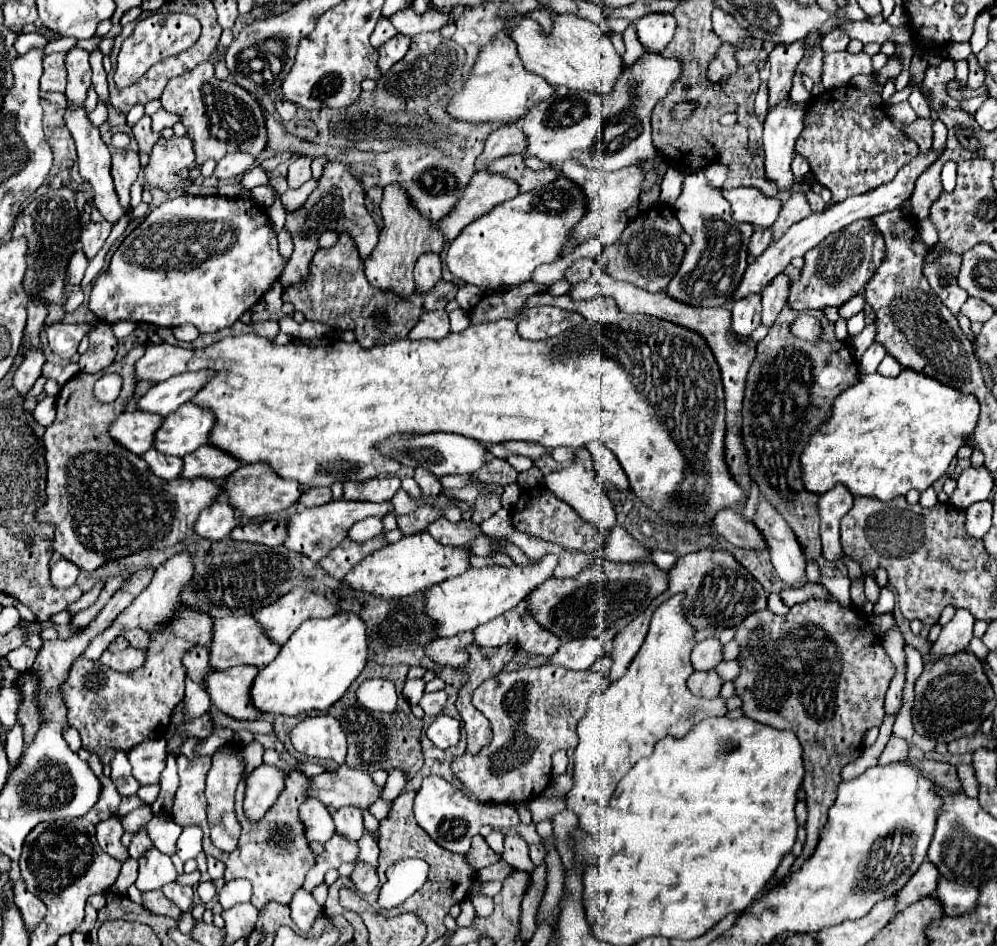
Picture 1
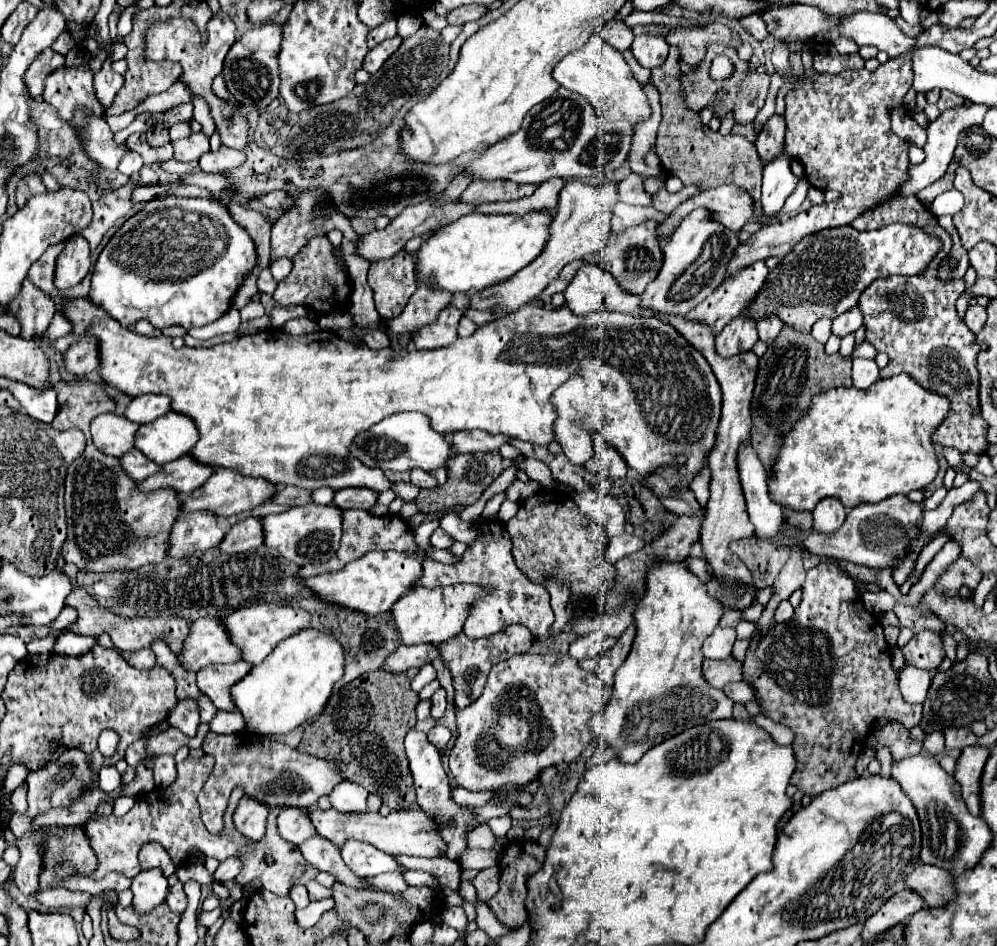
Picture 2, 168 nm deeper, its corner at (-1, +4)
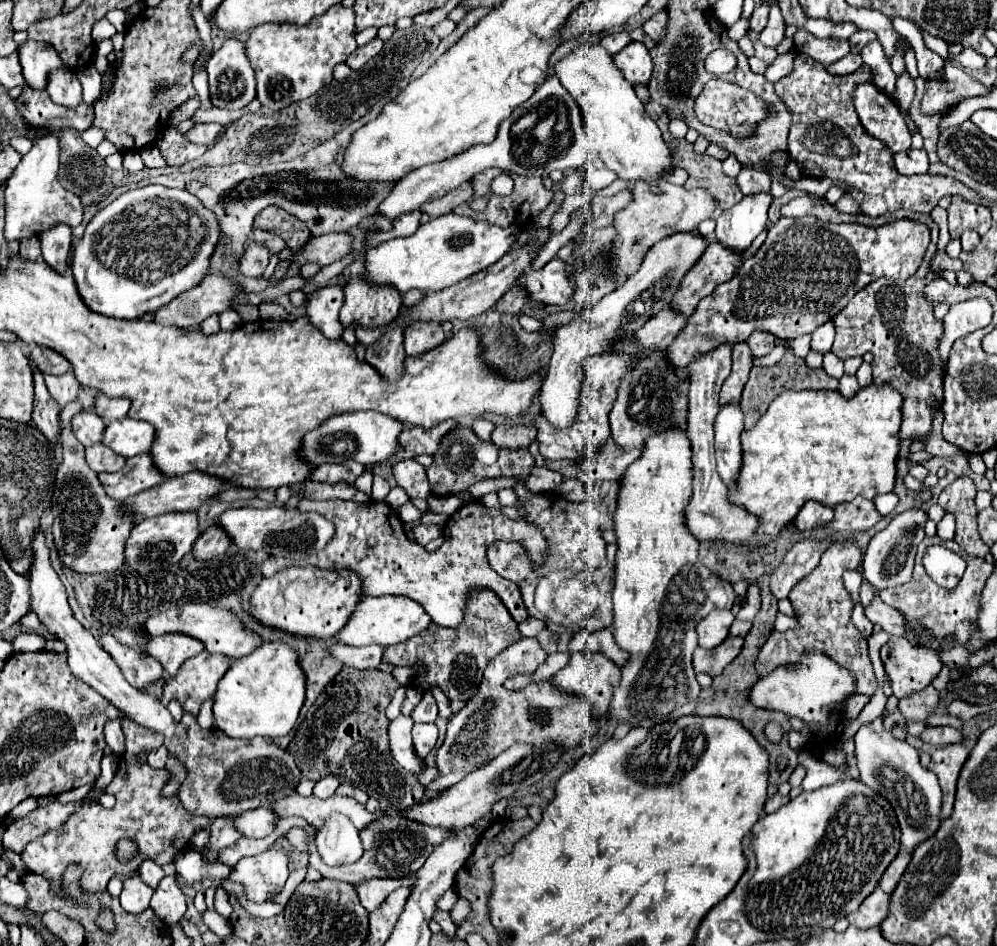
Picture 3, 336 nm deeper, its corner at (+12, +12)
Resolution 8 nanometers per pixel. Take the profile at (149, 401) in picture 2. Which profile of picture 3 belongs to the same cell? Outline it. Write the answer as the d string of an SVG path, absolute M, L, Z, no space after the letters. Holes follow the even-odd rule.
M98 394L96 398L96 414L104 420L118 420L124 418L130 410L128 398L108 398L104 394Z

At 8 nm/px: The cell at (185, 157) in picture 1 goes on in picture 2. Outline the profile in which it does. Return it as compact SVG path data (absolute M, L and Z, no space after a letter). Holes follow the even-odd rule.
M203 132L191 134L189 138L175 140L173 148L175 148L175 156L173 156L175 160L193 162L193 160L199 160L205 152L209 152L209 138Z

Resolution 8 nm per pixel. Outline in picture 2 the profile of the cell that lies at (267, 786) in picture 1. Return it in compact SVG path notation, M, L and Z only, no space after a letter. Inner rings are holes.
M245 796L245 798L241 798L241 802L233 814L233 824L245 838L249 838L251 842L257 842L265 834L267 814L269 814L267 806Z

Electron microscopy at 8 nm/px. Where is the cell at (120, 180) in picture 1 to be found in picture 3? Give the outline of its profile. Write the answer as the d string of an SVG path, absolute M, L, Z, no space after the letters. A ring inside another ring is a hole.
M54 70L54 74L50 74L48 94L52 102L62 104L66 108L74 108L82 102L82 86L76 74L70 70Z

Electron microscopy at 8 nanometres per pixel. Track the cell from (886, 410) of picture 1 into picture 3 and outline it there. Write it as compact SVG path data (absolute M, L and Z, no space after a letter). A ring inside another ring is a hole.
M882 384L882 386L864 386L856 392L854 398L844 398L838 390L784 390L778 398L772 400L772 404L768 406L766 414L758 420L758 424L752 430L742 432L742 452L744 452L744 460L742 460L742 474L738 478L738 494L730 494L730 502L740 502L746 510L750 510L750 514L760 518L760 528L758 534L750 540L746 540L746 546L760 546L766 544L770 540L774 540L778 536L778 532L782 530L784 524L792 522L794 516L798 514L798 510L804 506L804 502L808 500L816 500L822 502L826 506L836 506L838 502L848 502L854 500L856 496L862 496L866 500L874 500L880 494L892 492L894 484L896 484L896 460L898 460L898 452L900 452L900 422L902 422L902 394L898 394L898 390L894 390L894 386L890 384Z

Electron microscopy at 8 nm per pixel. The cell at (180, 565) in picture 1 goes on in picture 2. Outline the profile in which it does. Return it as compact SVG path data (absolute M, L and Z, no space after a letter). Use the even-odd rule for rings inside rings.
M61 632L55 640L53 652L61 654L61 656L81 656L83 652L89 652L93 644L95 644L93 636L79 636L73 632Z

